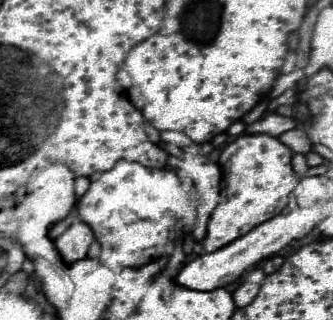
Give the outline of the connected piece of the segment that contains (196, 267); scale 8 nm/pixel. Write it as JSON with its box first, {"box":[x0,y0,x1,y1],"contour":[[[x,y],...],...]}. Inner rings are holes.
{"box":[175,207,317,291],"contour":[[[315,207],[311,209],[301,209],[295,213],[287,213],[287,215],[277,215],[261,225],[257,225],[253,231],[249,231],[247,235],[235,239],[233,243],[213,251],[213,253],[205,253],[197,259],[193,259],[191,263],[187,263],[179,275],[175,277],[175,281],[183,287],[195,289],[195,291],[213,291],[219,287],[227,287],[231,283],[235,283],[247,269],[251,269],[253,265],[261,263],[263,259],[275,255],[277,251],[281,251],[285,245],[289,245],[293,239],[301,239],[305,237],[315,225],[317,225],[317,217],[315,217]]]}

